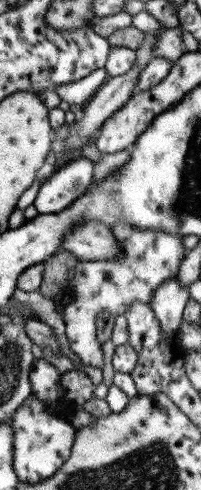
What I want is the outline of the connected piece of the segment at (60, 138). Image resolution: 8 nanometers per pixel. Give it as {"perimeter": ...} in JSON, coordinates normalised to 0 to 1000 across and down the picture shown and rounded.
{"perimeter":[[[706,67],[706,71],[716,71],[716,78],[697,84],[687,98],[667,100],[677,112],[667,137],[617,153],[547,157],[522,163],[468,188],[458,198],[403,216],[363,255],[299,253],[269,265],[264,306],[254,308],[264,320],[274,320],[274,312],[279,316],[303,316],[308,312],[348,308],[348,304],[398,304],[398,300],[443,286],[458,271],[468,271],[478,263],[493,263],[547,235],[592,227],[592,222],[632,210],[637,202],[657,198],[652,194],[667,190],[662,184],[677,178],[677,165],[687,165],[687,157],[701,157],[706,141],[716,141],[716,137],[736,133],[736,124],[751,124],[756,116],[766,116],[756,114],[756,104],[766,104],[766,92],[776,92],[786,84],[786,76],[756,69]]]}

